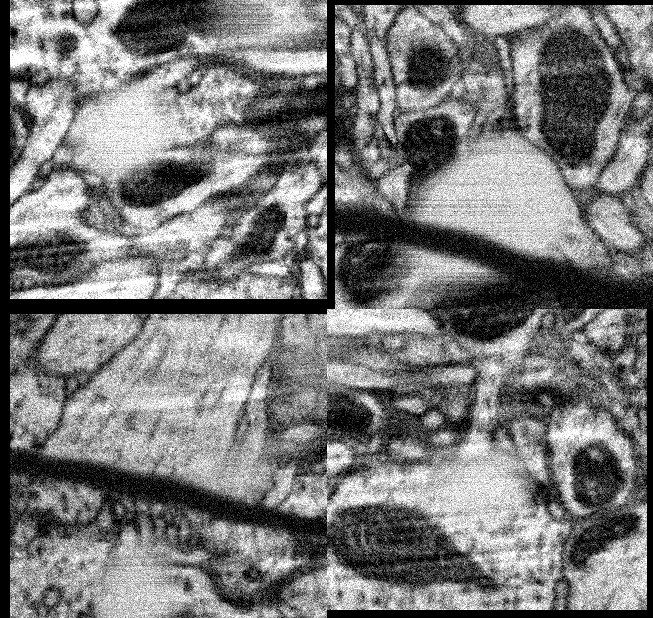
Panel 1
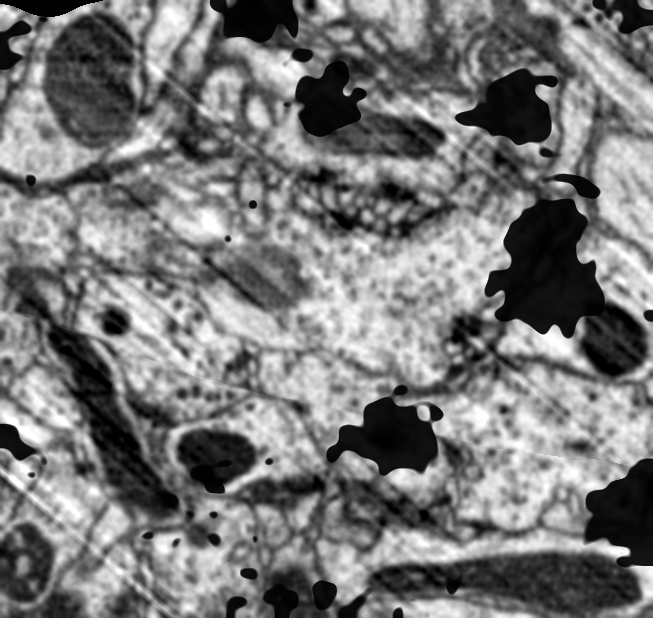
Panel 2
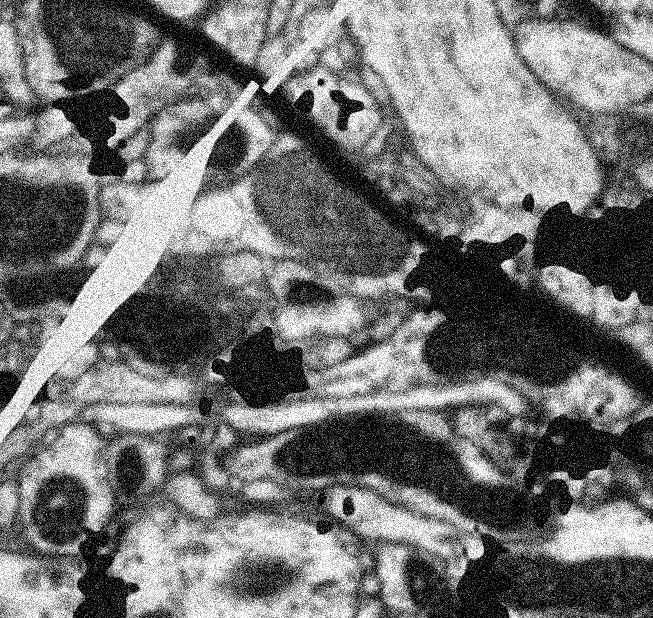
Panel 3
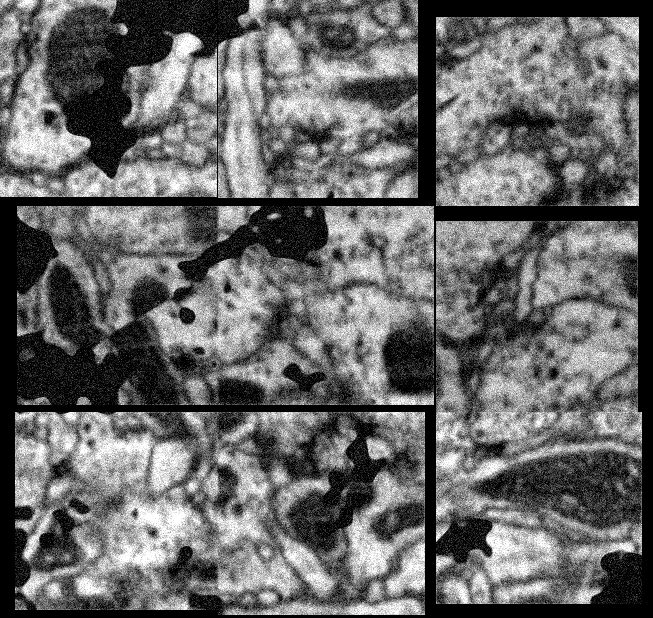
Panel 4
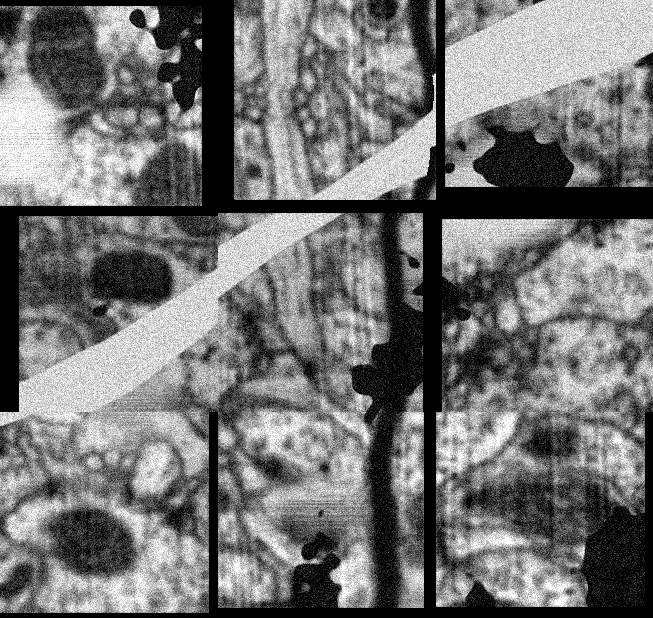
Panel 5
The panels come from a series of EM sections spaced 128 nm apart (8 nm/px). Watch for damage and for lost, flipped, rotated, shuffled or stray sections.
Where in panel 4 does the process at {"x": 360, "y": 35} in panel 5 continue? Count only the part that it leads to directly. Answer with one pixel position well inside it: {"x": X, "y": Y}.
{"x": 284, "y": 55}

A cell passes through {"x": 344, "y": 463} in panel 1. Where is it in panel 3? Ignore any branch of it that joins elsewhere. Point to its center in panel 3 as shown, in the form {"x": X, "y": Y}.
{"x": 607, "y": 563}

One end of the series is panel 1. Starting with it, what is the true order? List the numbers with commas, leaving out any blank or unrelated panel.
1, 3, 2, 4, 5

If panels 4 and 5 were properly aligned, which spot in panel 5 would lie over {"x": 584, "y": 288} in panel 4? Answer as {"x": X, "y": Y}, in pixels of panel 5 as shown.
{"x": 569, "y": 308}

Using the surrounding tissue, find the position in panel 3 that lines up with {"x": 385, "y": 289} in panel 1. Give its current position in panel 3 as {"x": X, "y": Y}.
{"x": 302, "y": 318}

